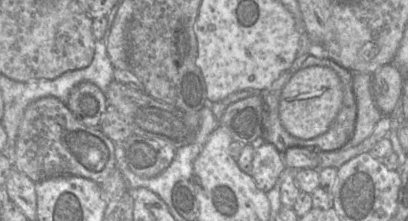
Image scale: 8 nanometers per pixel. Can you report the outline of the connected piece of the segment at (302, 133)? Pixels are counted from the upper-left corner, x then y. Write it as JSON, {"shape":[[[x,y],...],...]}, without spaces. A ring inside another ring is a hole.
{"shape":[[[311,66],[298,70],[284,86],[279,102],[279,118],[294,137],[313,139],[325,133],[337,117],[343,102],[343,83],[332,68]]]}

